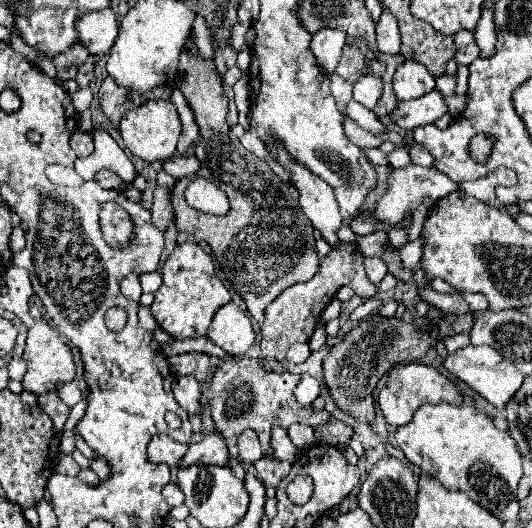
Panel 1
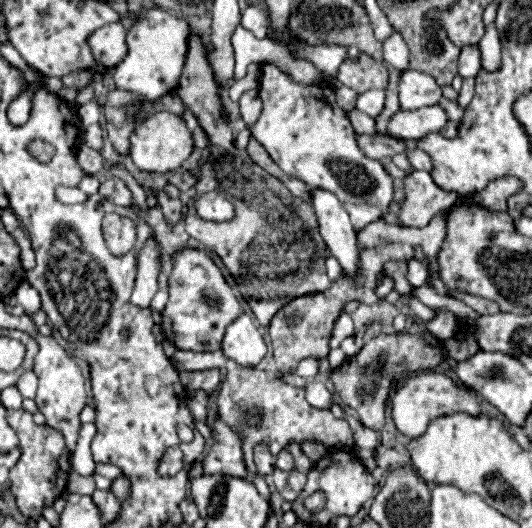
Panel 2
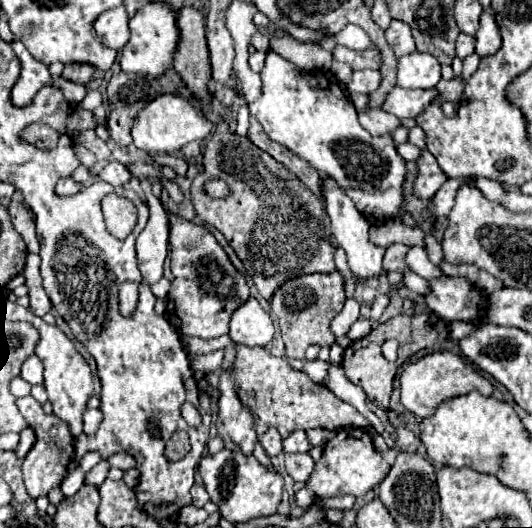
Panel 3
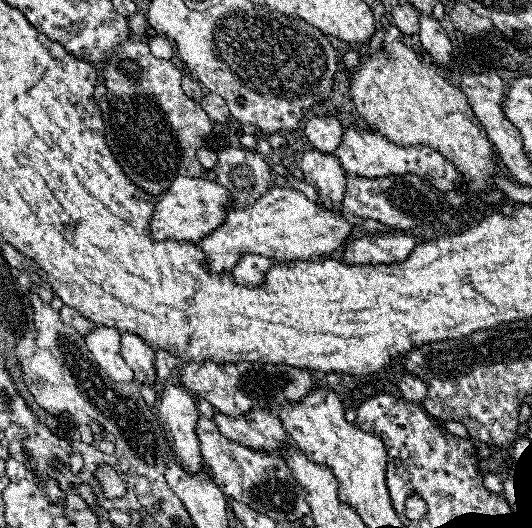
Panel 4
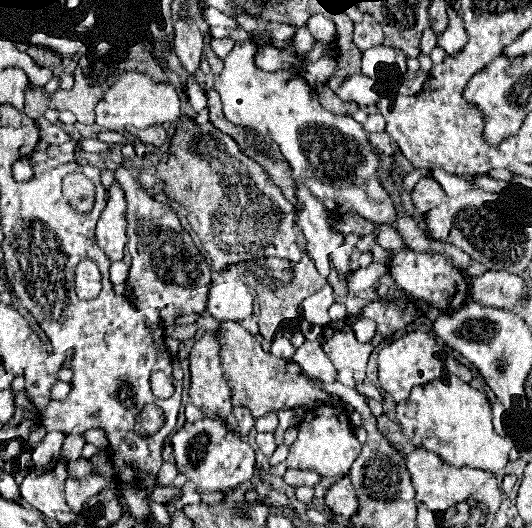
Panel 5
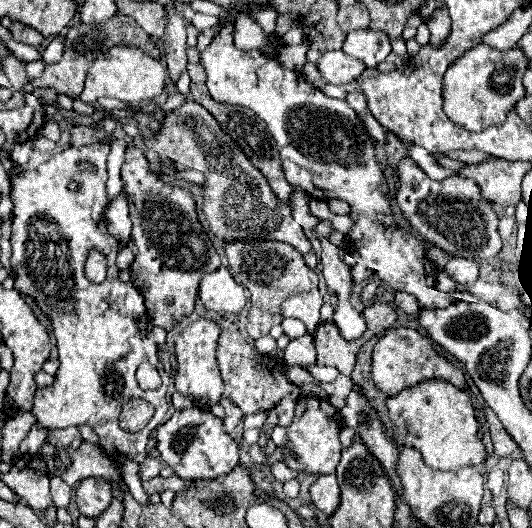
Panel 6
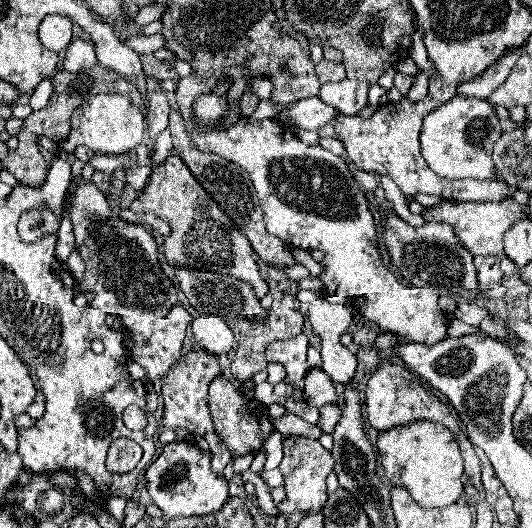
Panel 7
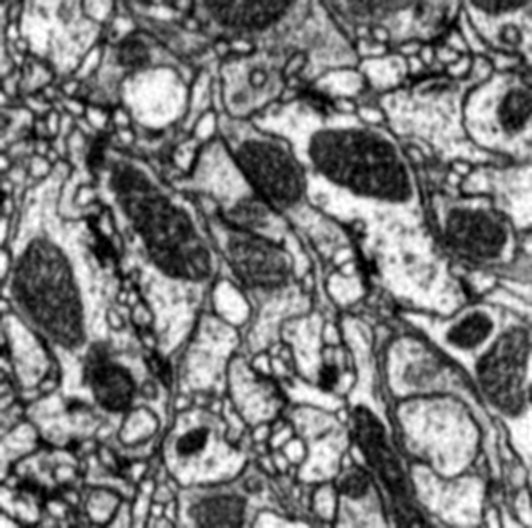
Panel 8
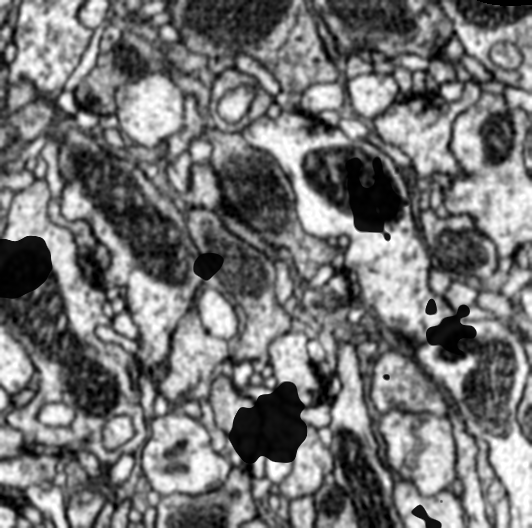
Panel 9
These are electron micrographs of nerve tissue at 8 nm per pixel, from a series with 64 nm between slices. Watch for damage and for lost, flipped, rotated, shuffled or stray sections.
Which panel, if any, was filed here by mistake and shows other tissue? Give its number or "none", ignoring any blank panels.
4

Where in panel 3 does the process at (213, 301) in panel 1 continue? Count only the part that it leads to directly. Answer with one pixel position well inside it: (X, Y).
(207, 291)

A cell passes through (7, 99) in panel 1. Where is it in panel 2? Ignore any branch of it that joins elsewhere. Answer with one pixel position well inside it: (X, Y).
(18, 112)

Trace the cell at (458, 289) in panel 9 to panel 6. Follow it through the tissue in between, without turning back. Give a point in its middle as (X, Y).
(464, 272)

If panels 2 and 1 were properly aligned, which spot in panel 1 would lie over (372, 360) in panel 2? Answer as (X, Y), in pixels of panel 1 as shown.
(360, 350)

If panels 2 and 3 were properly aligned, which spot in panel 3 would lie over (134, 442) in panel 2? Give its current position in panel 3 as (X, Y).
(142, 425)

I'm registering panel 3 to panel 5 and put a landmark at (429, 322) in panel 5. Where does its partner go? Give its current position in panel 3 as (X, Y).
(453, 341)

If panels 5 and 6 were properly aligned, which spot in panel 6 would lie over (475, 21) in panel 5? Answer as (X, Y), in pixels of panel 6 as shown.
(462, 2)

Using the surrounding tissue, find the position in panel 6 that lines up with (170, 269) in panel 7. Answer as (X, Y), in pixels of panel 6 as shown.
(212, 230)

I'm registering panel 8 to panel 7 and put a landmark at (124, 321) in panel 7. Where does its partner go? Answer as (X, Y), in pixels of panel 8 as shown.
(139, 293)

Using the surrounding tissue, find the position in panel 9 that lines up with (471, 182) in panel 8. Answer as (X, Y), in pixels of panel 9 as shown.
(459, 199)

